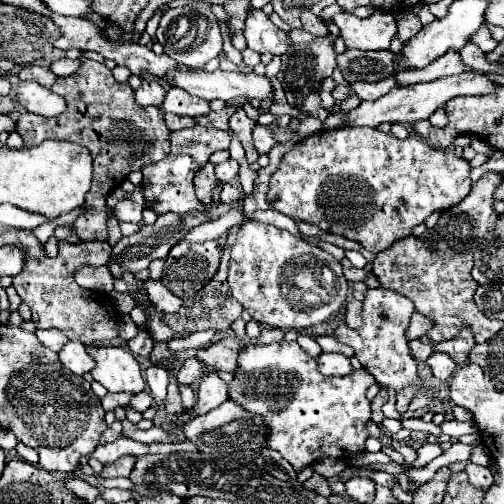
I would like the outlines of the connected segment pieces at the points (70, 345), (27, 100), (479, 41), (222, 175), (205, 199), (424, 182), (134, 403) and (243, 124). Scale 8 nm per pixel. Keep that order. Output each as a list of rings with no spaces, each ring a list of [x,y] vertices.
[[[68,341],[62,347],[62,351],[58,353],[58,357],[60,357],[62,365],[76,375],[84,375],[84,373],[92,371],[92,367],[96,365],[96,361],[90,359],[84,343],[80,343],[80,341]]]
[[[18,81],[16,99],[24,109],[42,117],[56,117],[66,109],[66,103],[60,95],[38,85],[36,81]]]
[[[482,25],[474,35],[472,35],[472,39],[470,39],[472,43],[476,43],[482,51],[486,51],[486,53],[490,53],[490,51],[494,51],[496,49],[496,41],[490,37],[490,33],[488,33],[488,29]]]
[[[228,159],[226,163],[218,163],[216,165],[216,175],[222,183],[228,183],[228,181],[234,181],[236,175],[238,175],[238,163],[234,159]]]
[[[206,163],[206,165],[198,171],[198,175],[194,177],[196,195],[198,195],[198,199],[204,203],[204,207],[208,207],[208,209],[216,207],[216,201],[212,199],[212,191],[214,191],[216,183],[218,183],[218,179],[216,179],[216,175],[214,175],[214,165],[212,165],[212,163]]]
[[[340,127],[298,141],[274,171],[266,199],[274,211],[286,213],[294,221],[316,225],[326,233],[348,237],[364,249],[380,253],[394,241],[408,237],[412,227],[424,223],[430,213],[444,211],[462,201],[472,189],[470,171],[472,167],[464,157],[456,157],[454,151],[436,149],[416,133],[400,141],[392,133],[382,133],[374,127]]]
[[[143,391],[137,395],[134,395],[125,407],[130,407],[134,411],[142,413],[151,406],[152,401],[153,397],[151,396],[151,394]]]
[[[236,105],[236,111],[234,111],[234,115],[230,117],[230,127],[238,133],[238,139],[240,139],[240,143],[242,143],[244,149],[246,149],[246,159],[248,159],[248,163],[254,163],[254,161],[258,159],[258,151],[256,151],[256,147],[254,147],[254,143],[252,143],[252,129],[254,129],[254,125],[256,125],[256,121],[252,121],[252,119],[244,113],[242,105]]]

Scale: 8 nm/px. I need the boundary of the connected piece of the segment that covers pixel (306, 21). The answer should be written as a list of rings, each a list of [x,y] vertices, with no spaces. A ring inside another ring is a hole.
[[[302,11],[300,19],[302,19],[302,27],[304,27],[306,31],[310,31],[310,33],[314,33],[314,35],[318,35],[318,37],[326,37],[326,35],[328,35],[328,27],[326,27],[324,21],[322,21],[318,15],[314,15],[312,11]]]

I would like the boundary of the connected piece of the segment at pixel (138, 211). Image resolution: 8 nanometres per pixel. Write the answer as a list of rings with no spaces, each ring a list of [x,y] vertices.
[[[122,199],[116,207],[114,207],[114,215],[118,217],[118,221],[130,221],[130,223],[140,223],[142,221],[142,207]]]

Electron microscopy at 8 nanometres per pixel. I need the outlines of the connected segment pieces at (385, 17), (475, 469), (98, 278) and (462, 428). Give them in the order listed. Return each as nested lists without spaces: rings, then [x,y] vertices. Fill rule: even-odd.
[[[376,11],[374,15],[362,19],[352,13],[336,13],[332,17],[334,25],[340,29],[340,37],[346,49],[388,49],[394,37],[394,15]]]
[[[472,461],[466,463],[466,473],[468,473],[468,479],[474,487],[478,489],[488,489],[492,483],[494,483],[494,477],[490,473],[488,467],[482,467],[482,465],[476,465]]]
[[[92,265],[78,267],[72,277],[84,289],[106,291],[106,293],[112,291],[112,279],[114,277],[112,277],[112,273],[110,273],[110,269],[106,265],[102,265],[102,267],[92,267]]]
[[[452,419],[452,421],[444,421],[440,425],[440,431],[444,435],[450,435],[450,437],[460,437],[460,435],[472,433],[472,427],[474,425],[476,425],[474,421],[456,421],[456,419]]]

